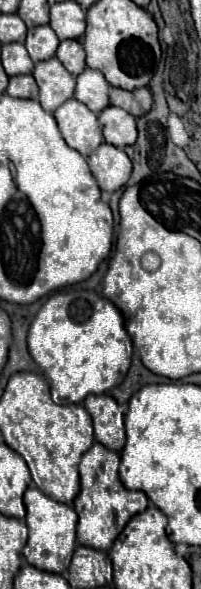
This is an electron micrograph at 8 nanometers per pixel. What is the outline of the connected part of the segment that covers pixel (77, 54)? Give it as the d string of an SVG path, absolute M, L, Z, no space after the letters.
M63 40L57 48L57 58L73 74L79 76L85 70L85 50L79 40Z

